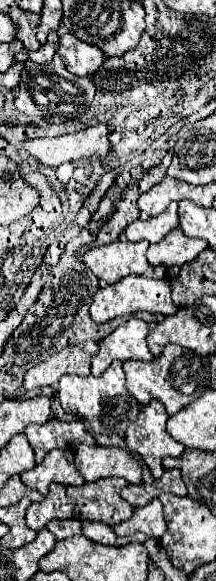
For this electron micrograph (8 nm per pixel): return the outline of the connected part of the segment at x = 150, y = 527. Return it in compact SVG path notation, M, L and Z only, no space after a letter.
M154 498L146 506L134 508L132 518L114 526L114 532L118 536L132 536L136 532L144 532L146 536L152 536L152 538L160 540L162 534L166 532L166 522L164 522L160 500Z

